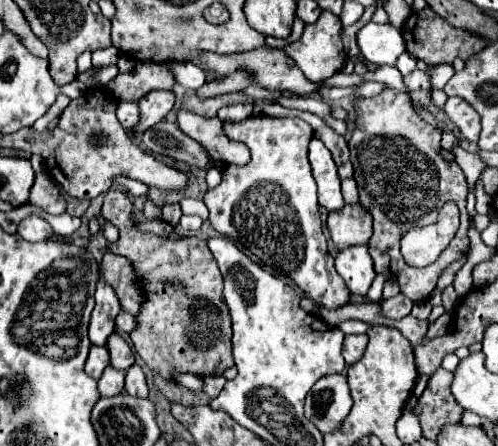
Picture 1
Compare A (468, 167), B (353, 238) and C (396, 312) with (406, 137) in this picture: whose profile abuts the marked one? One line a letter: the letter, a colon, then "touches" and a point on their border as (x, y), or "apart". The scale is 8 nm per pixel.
A: touches (463, 174)
B: touches (371, 220)
C: touches (407, 296)

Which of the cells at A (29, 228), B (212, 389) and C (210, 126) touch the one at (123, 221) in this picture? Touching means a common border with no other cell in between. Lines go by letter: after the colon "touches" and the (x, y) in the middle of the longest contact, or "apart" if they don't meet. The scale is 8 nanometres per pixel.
A: apart
B: touches (211, 375)
C: apart

